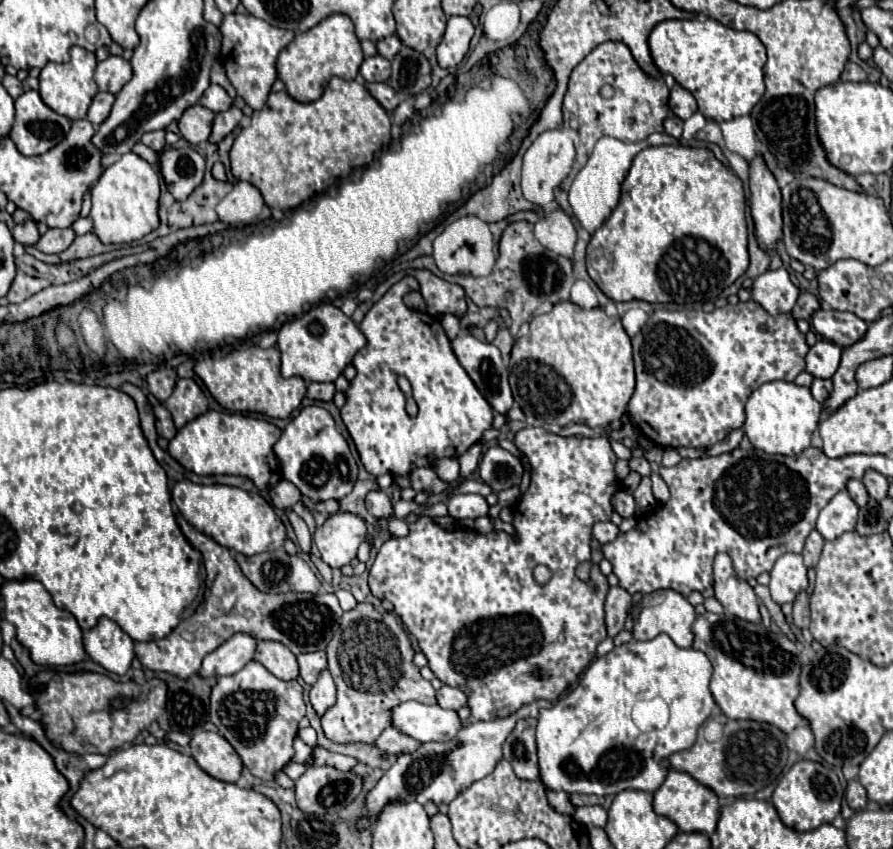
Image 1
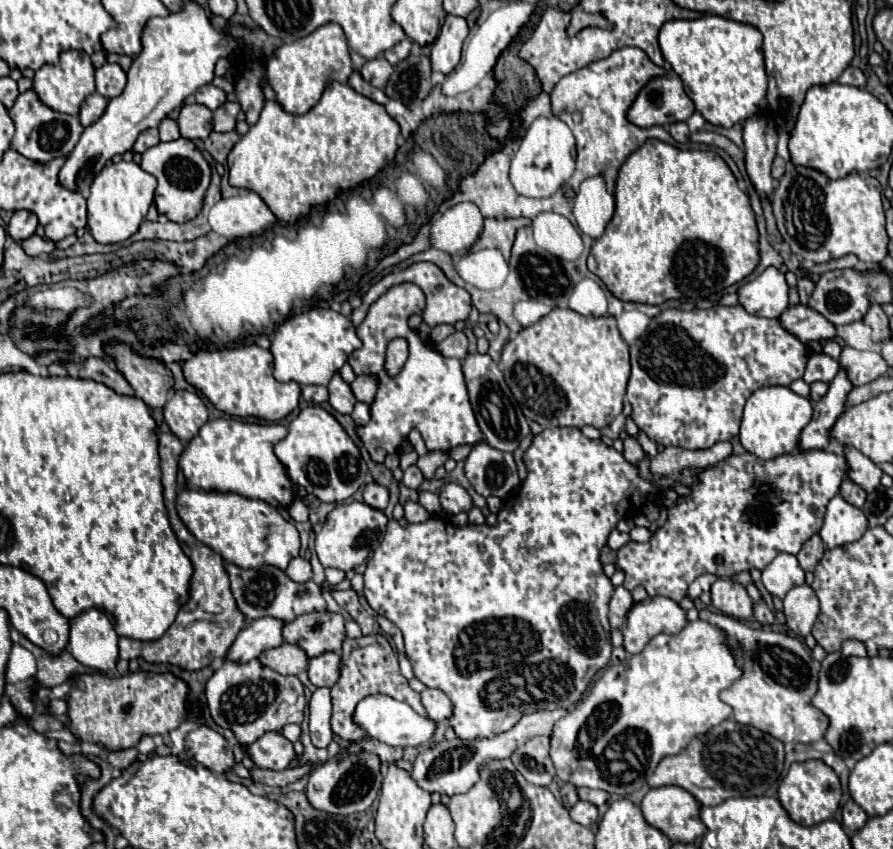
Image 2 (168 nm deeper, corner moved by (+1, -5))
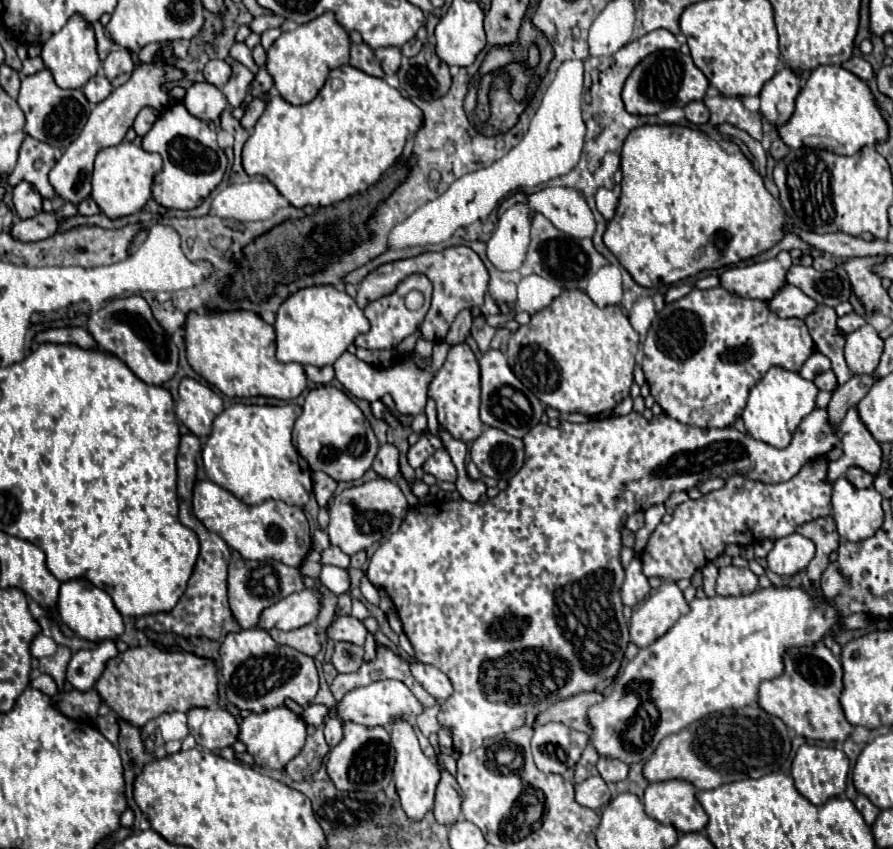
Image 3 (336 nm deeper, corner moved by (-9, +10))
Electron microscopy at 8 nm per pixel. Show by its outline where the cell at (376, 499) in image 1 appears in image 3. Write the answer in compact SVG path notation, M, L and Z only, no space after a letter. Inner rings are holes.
M382 445L374 463L372 463L372 469L384 477L384 479L390 479L390 481L396 481L396 475L400 471L398 467L398 449L394 445Z

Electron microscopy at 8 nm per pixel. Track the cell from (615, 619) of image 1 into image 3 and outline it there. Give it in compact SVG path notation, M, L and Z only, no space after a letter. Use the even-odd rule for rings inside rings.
M632 559L632 563L626 567L626 579L620 589L622 603L628 607L636 607L648 593L650 593L650 585L648 579L642 575L640 559Z

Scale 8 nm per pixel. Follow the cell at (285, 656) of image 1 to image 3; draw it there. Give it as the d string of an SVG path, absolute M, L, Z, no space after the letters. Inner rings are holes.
M304 625L294 631L272 629L270 635L278 645L288 645L308 657L316 657L316 653L320 651L320 641L318 641L318 633L314 625Z

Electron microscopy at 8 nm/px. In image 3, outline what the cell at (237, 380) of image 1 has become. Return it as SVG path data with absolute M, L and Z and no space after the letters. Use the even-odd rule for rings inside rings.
M188 313L184 341L190 367L228 397L276 397L292 401L306 389L304 367L276 359L274 327L264 323L256 313Z

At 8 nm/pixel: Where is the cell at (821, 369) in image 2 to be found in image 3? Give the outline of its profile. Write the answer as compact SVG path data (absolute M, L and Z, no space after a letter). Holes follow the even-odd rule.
M816 351L816 353L812 353L812 355L808 357L808 361L804 363L800 375L802 375L804 379L810 379L810 381L812 381L818 373L824 373L824 371L828 371L828 369L830 369L830 359Z

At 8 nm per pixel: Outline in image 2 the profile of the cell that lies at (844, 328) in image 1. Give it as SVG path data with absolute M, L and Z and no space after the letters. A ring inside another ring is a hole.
M804 304L788 306L778 322L784 330L798 336L798 340L802 340L804 344L810 340L828 340L836 336L836 328L822 314L814 312Z

